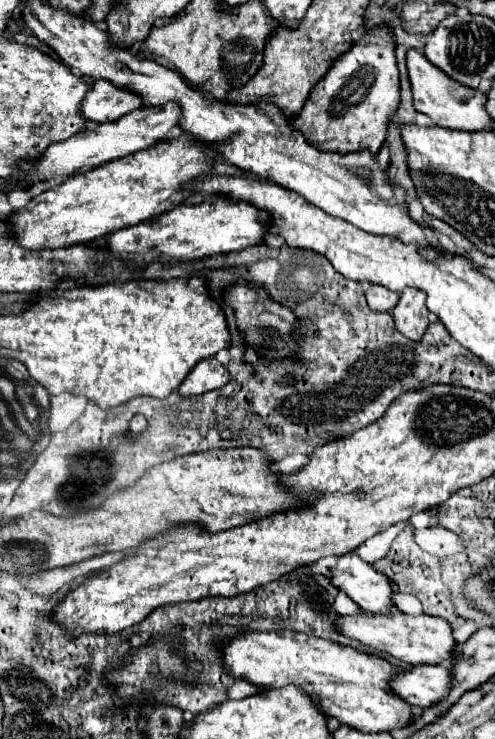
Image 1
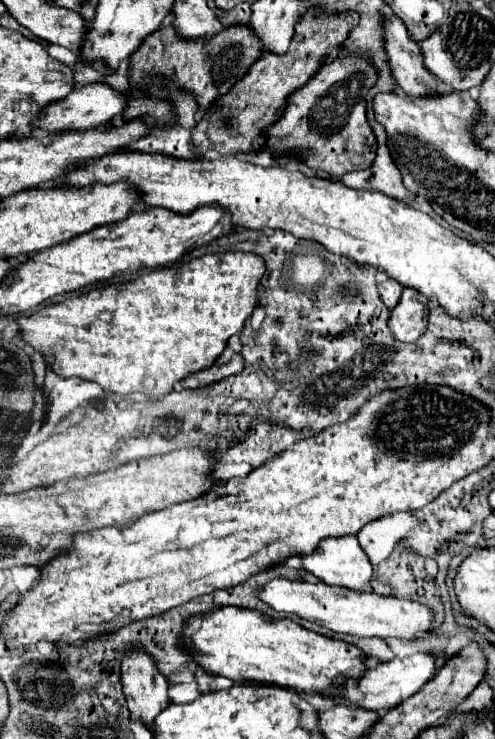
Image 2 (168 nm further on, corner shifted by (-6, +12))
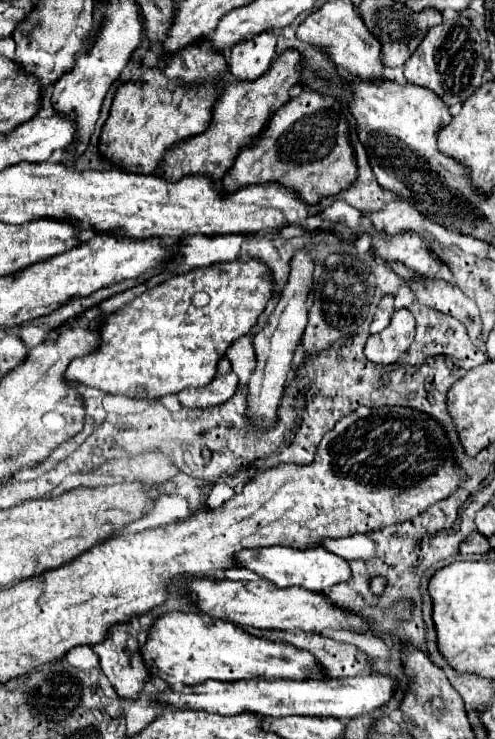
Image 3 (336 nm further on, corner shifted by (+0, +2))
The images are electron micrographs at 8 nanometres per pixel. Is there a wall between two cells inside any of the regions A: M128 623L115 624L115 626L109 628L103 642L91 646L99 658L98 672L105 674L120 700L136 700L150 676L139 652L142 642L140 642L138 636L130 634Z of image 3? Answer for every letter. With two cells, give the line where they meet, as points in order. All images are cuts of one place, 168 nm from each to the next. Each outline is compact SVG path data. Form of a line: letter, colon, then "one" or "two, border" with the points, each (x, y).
A: one

